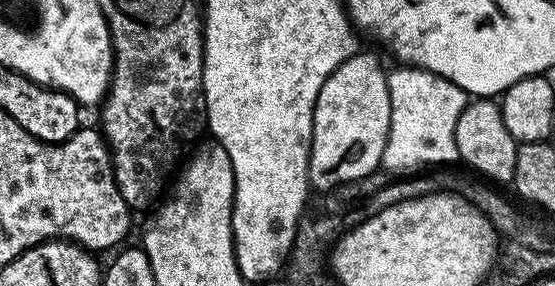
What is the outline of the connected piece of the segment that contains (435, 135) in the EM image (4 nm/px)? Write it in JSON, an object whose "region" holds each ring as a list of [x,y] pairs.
{"region":[[[397,66],[397,69],[388,73],[389,77],[389,93],[391,94],[391,126],[389,127],[389,137],[387,138],[387,146],[383,150],[382,165],[387,169],[390,168],[393,174],[405,174],[410,170],[421,170],[424,164],[445,164],[441,166],[449,166],[452,160],[458,159],[457,147],[455,146],[455,126],[459,122],[459,114],[463,114],[467,103],[467,94],[459,86],[455,86],[455,82],[451,82],[447,78],[443,78],[439,74],[427,71],[426,68],[414,68],[412,66]]]}

